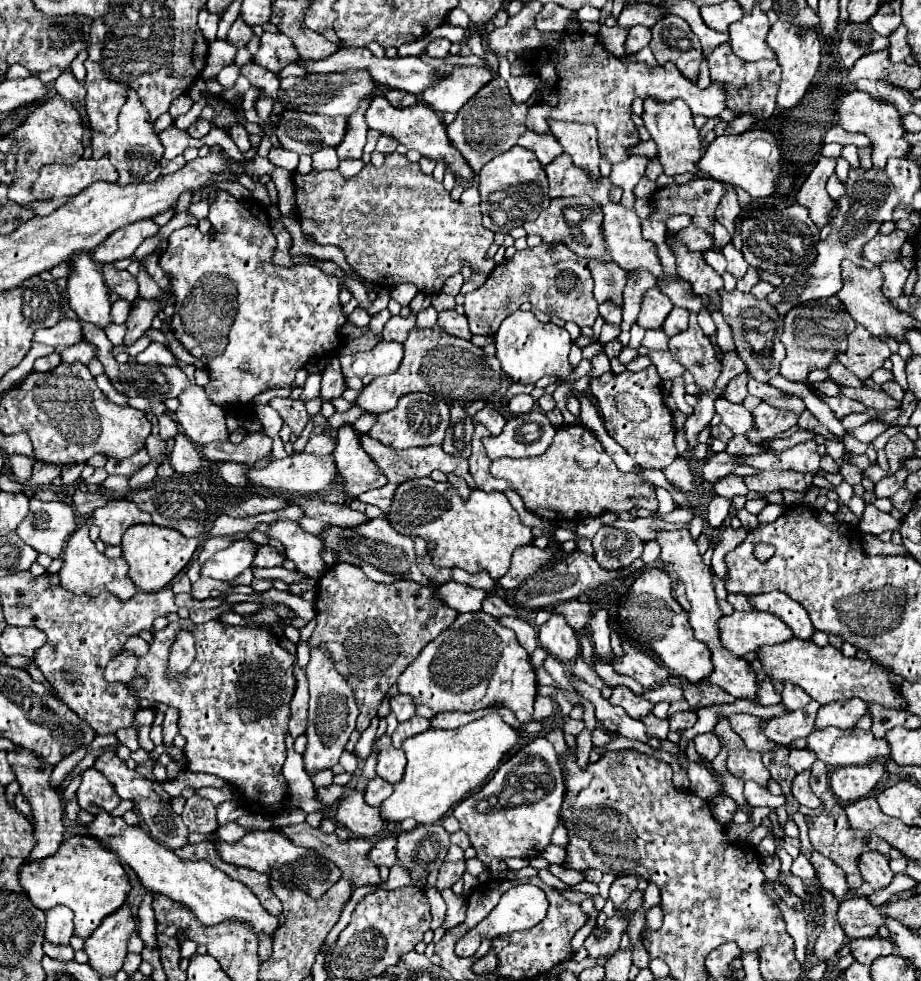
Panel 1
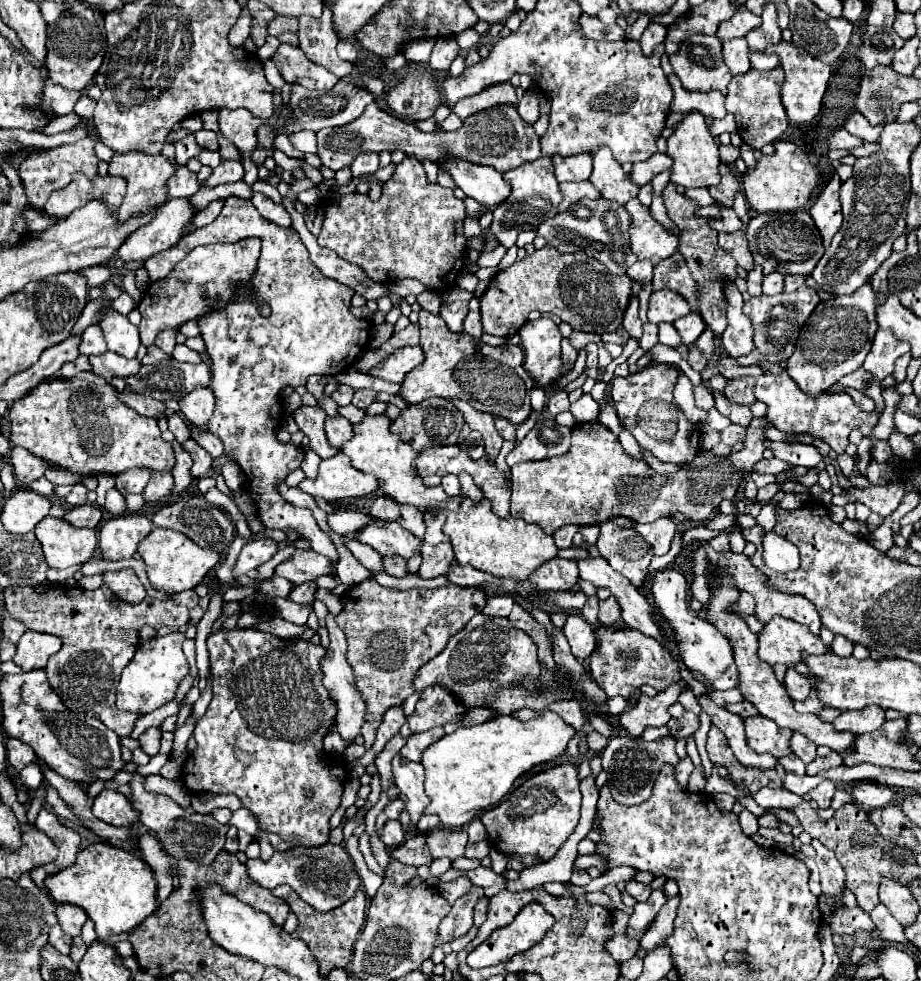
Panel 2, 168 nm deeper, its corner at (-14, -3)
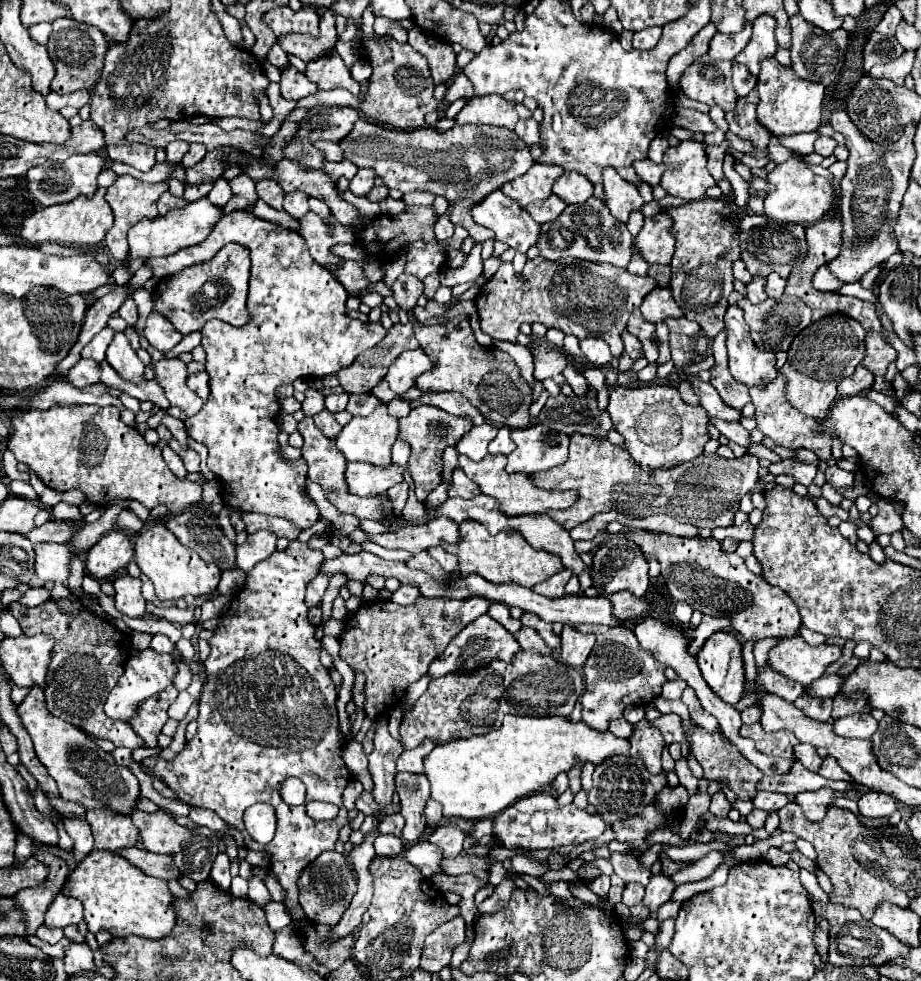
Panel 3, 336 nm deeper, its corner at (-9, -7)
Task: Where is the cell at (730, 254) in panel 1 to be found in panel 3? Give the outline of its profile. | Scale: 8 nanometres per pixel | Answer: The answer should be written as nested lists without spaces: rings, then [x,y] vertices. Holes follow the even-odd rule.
[[[754,278],[750,284],[748,284],[748,294],[746,298],[752,302],[752,304],[758,304],[762,300],[766,300],[766,280],[764,278]]]

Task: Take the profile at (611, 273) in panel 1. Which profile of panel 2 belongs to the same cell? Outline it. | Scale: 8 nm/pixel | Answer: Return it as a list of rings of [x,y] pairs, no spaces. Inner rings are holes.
[[[631,296],[631,300],[629,300],[629,304],[627,304],[627,312],[625,312],[625,316],[623,316],[623,328],[633,336],[633,338],[641,338],[641,334],[643,334],[643,322],[639,320],[639,316],[637,316],[637,308],[639,308],[639,300],[637,300],[637,296]]]

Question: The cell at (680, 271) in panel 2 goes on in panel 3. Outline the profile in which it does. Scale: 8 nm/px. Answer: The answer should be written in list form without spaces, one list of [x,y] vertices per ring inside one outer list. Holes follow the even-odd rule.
[[[650,266],[648,276],[658,280],[658,286],[668,286],[668,282],[670,282],[670,266]]]

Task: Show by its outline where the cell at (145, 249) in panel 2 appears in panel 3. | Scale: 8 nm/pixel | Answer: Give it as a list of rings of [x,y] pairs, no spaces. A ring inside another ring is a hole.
[[[200,198],[198,202],[186,204],[180,210],[170,212],[168,216],[158,216],[156,220],[142,220],[128,232],[128,244],[130,244],[130,258],[152,258],[152,256],[170,256],[182,248],[200,244],[208,238],[216,222],[222,218],[222,208],[208,202],[208,198]]]

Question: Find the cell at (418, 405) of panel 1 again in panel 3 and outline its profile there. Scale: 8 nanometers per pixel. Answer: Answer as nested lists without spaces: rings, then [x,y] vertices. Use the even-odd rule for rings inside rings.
[[[416,406],[412,408],[410,416],[400,420],[400,438],[404,438],[412,446],[412,454],[408,460],[410,476],[416,484],[414,492],[420,502],[426,500],[426,496],[442,482],[442,454],[448,446],[456,446],[458,440],[470,432],[472,420],[466,420],[462,416],[450,416],[448,412],[434,408],[434,406]]]

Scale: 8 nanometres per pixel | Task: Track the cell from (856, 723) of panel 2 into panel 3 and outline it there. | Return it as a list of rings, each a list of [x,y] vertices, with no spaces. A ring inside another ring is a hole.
[[[852,714],[840,720],[834,720],[834,732],[844,738],[870,738],[878,728],[878,722],[872,714]]]

